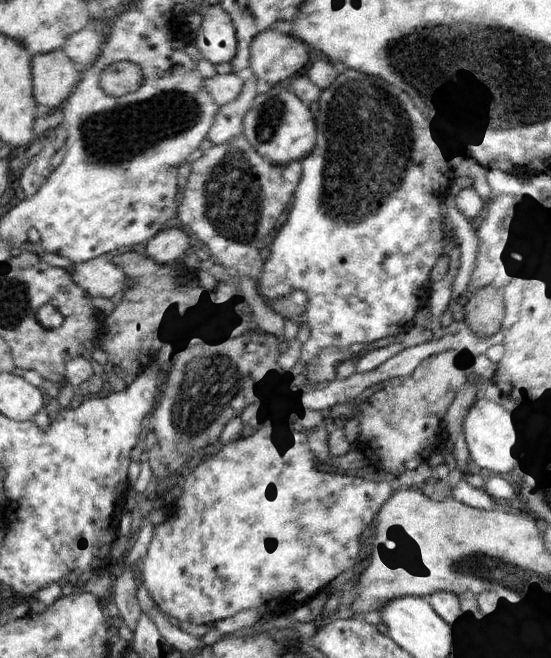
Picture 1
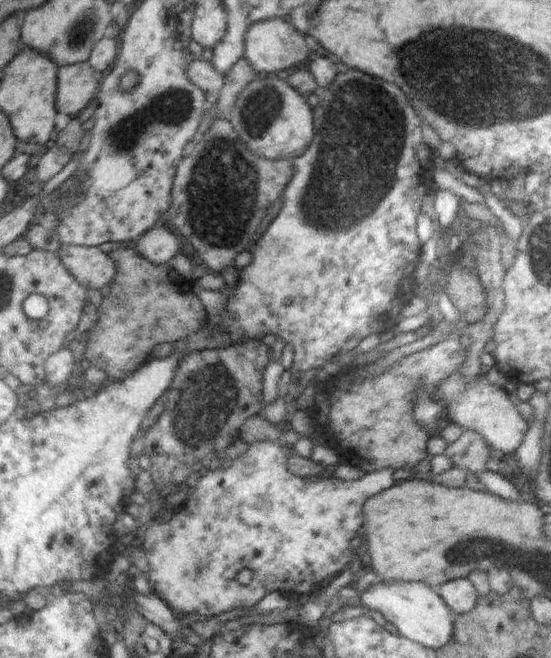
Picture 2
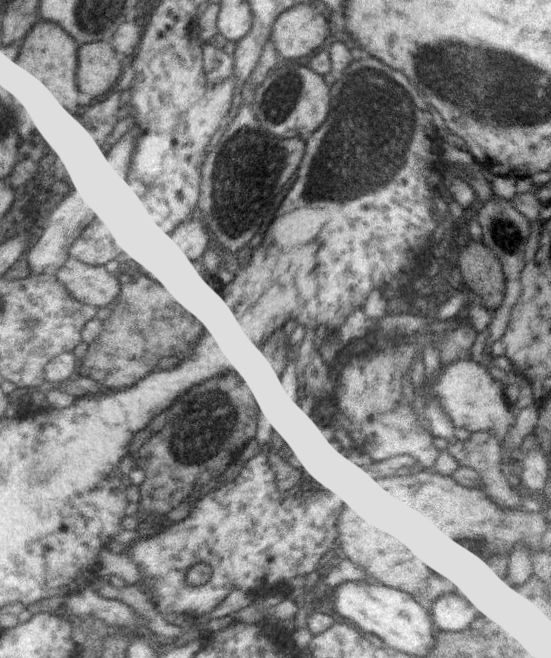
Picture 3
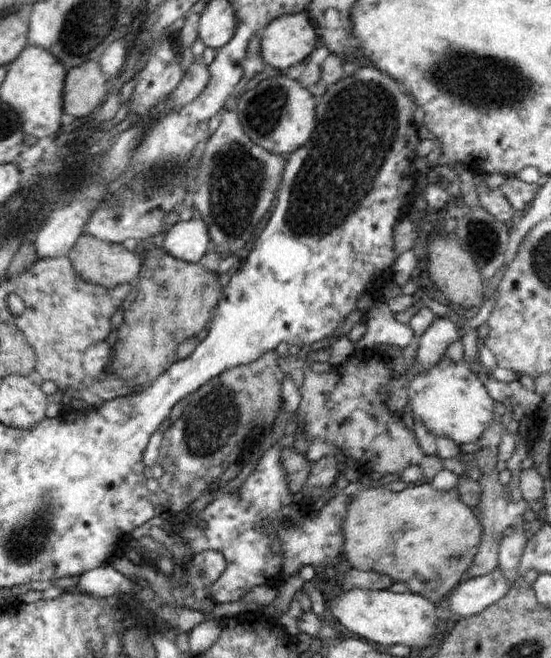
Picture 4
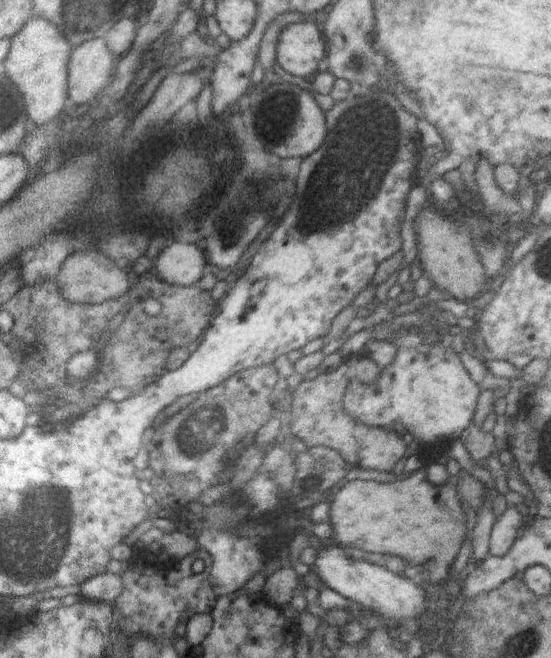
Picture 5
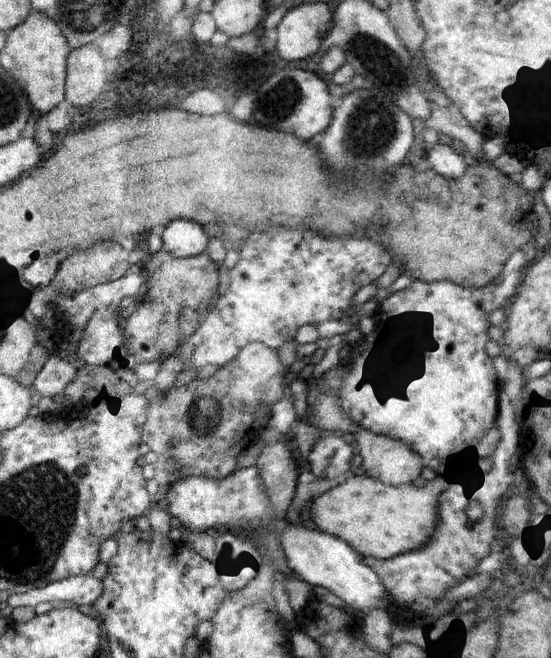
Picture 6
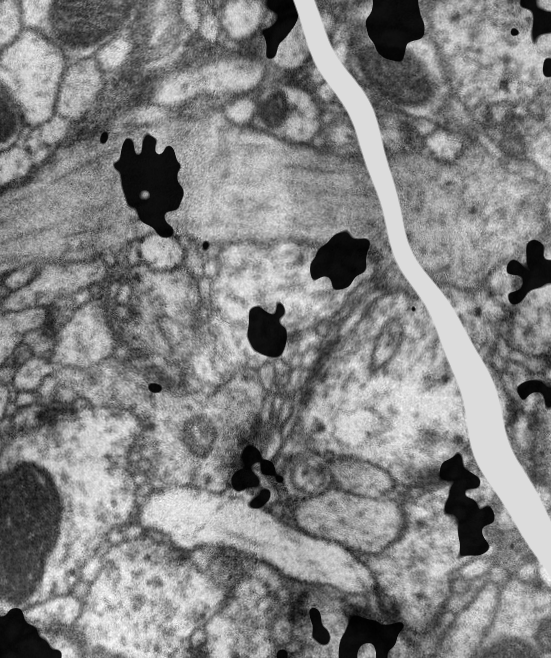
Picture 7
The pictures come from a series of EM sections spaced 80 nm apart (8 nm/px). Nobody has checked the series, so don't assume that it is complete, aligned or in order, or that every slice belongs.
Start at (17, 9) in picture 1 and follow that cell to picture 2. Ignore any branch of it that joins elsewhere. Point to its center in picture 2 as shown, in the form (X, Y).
(70, 29)

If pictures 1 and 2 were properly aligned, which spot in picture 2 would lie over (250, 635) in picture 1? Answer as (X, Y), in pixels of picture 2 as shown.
(261, 627)

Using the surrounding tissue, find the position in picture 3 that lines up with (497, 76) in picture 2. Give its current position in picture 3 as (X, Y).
(507, 90)

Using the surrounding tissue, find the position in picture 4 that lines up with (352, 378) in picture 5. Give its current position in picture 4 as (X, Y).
(360, 377)

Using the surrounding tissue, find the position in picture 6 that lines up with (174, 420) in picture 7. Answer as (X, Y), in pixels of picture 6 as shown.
(176, 404)

